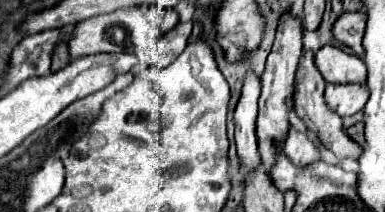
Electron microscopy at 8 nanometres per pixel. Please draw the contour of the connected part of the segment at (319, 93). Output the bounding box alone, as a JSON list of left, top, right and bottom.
[294,52,362,160]

